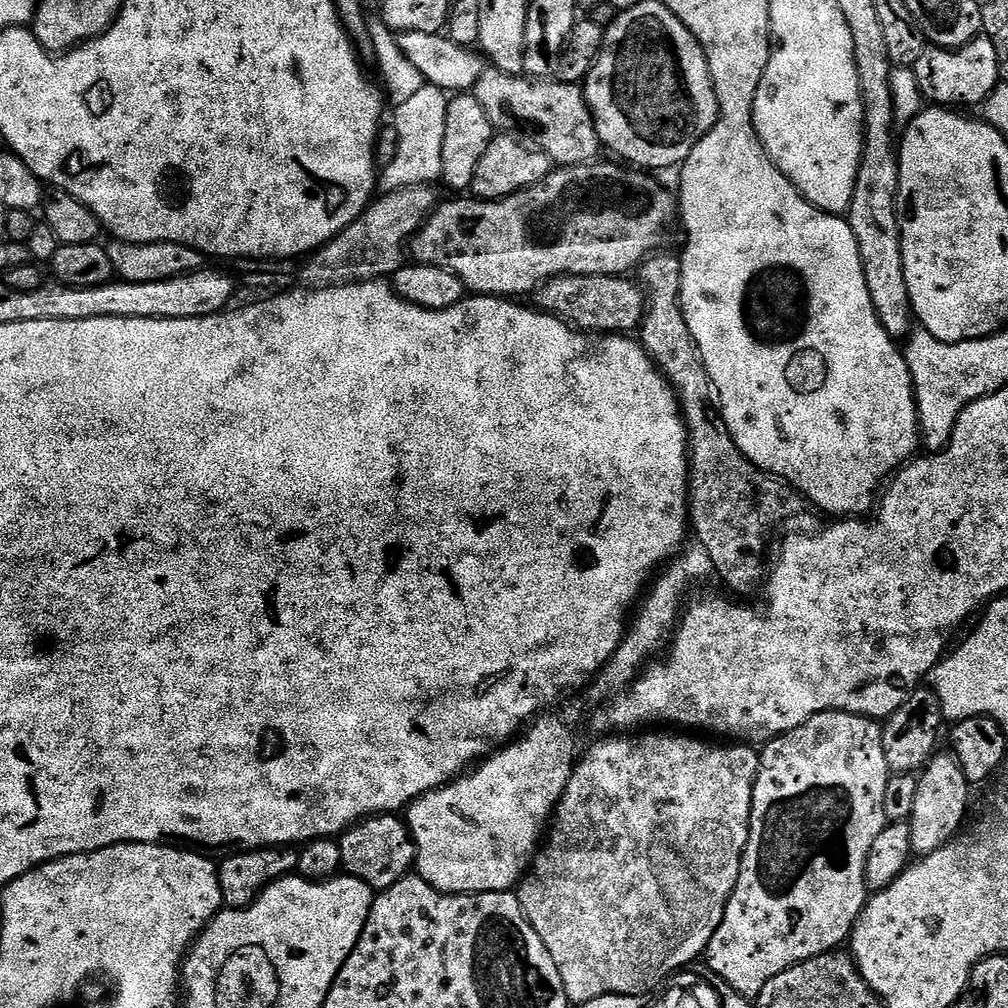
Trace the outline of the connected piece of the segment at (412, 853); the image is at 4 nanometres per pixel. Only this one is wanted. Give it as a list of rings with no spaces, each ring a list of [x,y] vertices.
[[[396,814],[367,817],[343,833],[339,842],[343,871],[366,882],[366,886],[370,886],[376,894],[384,892],[394,886],[394,882],[409,875],[416,863],[416,844],[412,841],[412,833],[407,823]]]

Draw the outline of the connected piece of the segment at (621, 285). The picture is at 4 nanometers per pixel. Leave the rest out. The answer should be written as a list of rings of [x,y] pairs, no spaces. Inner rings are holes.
[[[556,276],[553,280],[546,280],[537,287],[534,293],[535,307],[541,312],[549,312],[564,320],[582,332],[593,334],[632,334],[644,323],[646,311],[646,293],[639,283],[631,284],[624,276]]]

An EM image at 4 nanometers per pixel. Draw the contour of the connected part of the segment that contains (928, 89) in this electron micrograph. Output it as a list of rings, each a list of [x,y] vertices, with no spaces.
[[[983,34],[961,48],[925,46],[914,71],[921,97],[925,101],[932,100],[928,102],[936,106],[983,105],[988,95],[1001,83],[998,50],[994,50],[992,39]]]

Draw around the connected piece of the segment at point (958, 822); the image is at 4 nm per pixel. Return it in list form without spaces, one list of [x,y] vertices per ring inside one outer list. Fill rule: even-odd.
[[[948,750],[937,751],[918,776],[918,795],[910,821],[913,853],[929,856],[934,850],[944,848],[957,839],[961,831],[959,828],[964,824],[964,815],[968,812],[968,791],[968,779],[955,755]]]

